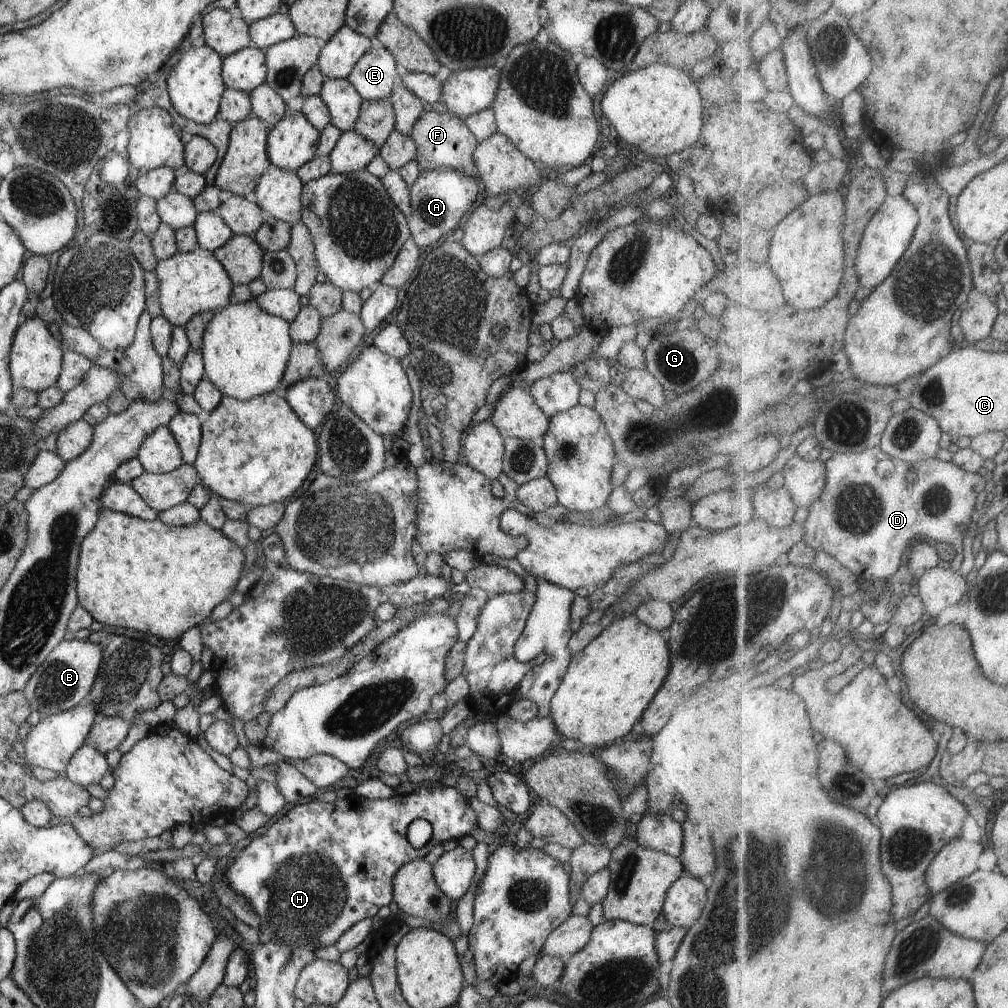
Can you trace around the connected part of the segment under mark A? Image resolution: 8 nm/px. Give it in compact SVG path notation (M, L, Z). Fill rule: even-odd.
M440 168L434 169L433 171L421 171L420 176L414 181L414 184L411 184L409 186L409 191L411 198L412 214L410 214L410 216L407 218L407 225L411 230L411 237L415 240L415 243L420 248L428 248L428 246L432 246L434 242L438 242L438 240L440 240L440 238L444 236L446 232L450 232L450 230L456 230L458 227L462 226L462 222L465 220L464 214L468 214L468 210L474 210L474 208L479 203L476 198L478 198L478 192L482 192L482 185L480 184L478 178L468 176L462 171L457 171L450 168Z

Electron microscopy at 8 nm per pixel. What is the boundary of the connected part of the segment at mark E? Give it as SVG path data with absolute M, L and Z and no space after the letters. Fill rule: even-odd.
M372 37L371 49L352 67L347 79L364 101L387 99L397 85L396 65L393 54Z

